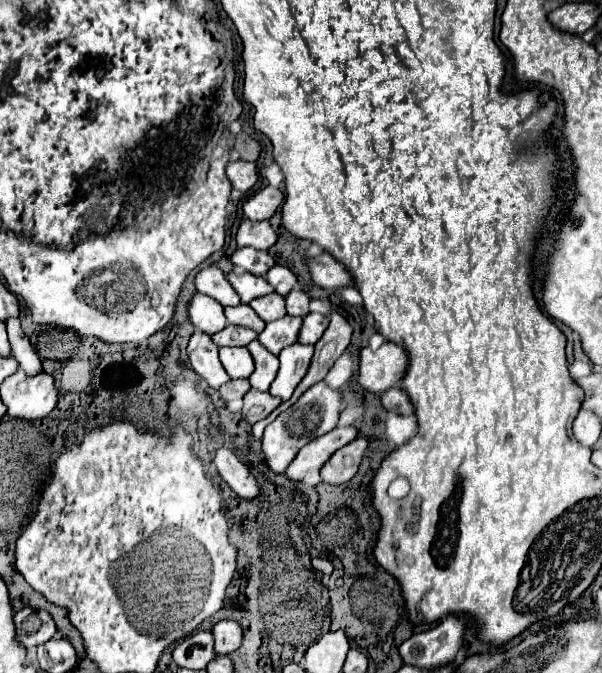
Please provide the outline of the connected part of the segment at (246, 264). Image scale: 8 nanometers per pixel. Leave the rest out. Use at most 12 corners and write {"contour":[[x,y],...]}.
{"contour":[[255,248],[235,250],[231,262],[265,276],[275,266],[269,252]]}

